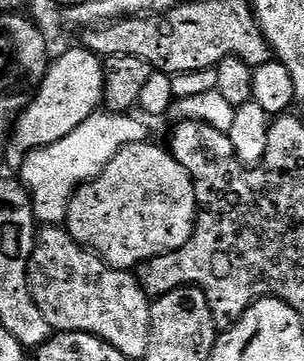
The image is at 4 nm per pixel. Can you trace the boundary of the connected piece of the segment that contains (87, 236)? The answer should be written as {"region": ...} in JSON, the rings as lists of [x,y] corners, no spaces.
{"region":[[[154,141],[134,142],[129,144],[121,152],[117,152],[117,156],[113,156],[113,160],[106,166],[100,174],[91,182],[86,182],[76,190],[75,195],[71,198],[69,204],[69,212],[67,213],[67,221],[65,228],[73,236],[73,240],[77,240],[77,244],[81,244],[86,250],[92,250],[98,258],[104,258],[108,264],[118,270],[134,271],[136,268],[148,263],[153,258],[159,258],[162,254],[168,254],[174,250],[179,250],[190,240],[195,231],[195,220],[197,217],[197,207],[195,204],[195,185],[189,176],[189,172],[185,167],[172,156],[170,149],[154,146]]]}

